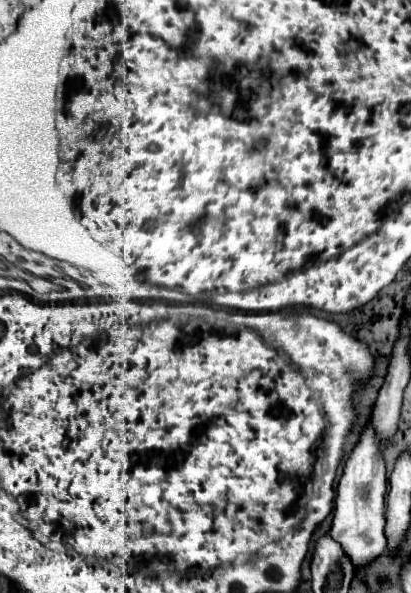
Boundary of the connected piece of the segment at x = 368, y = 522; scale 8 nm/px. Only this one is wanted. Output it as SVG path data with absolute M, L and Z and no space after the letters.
M369 419L359 433L357 445L351 449L351 453L345 461L343 475L337 485L335 515L333 515L333 527L331 527L331 537L343 545L343 549L351 557L351 563L355 569L361 569L363 565L371 563L387 547L387 539L383 535L385 493L387 493L385 459L383 459L379 439L375 439L375 431L373 431L371 419Z

